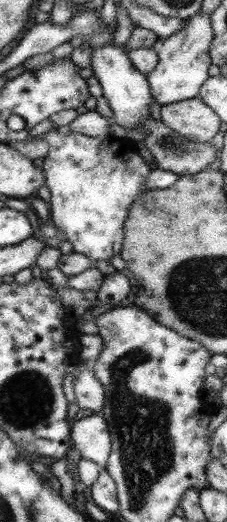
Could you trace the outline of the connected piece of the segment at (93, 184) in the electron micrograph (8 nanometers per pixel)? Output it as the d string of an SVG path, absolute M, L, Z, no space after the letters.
M51 128L43 135L31 137L31 140L41 138L48 143L48 152L44 155L42 172L44 185L49 190L49 218L55 229L61 231L67 241L73 246L72 252L85 255L91 263L109 262L109 259L119 255L123 245L123 222L127 217L131 202L146 191L148 159L138 147L129 140L115 139L108 133L97 137L87 137L78 133L67 136L57 134L56 128Z

